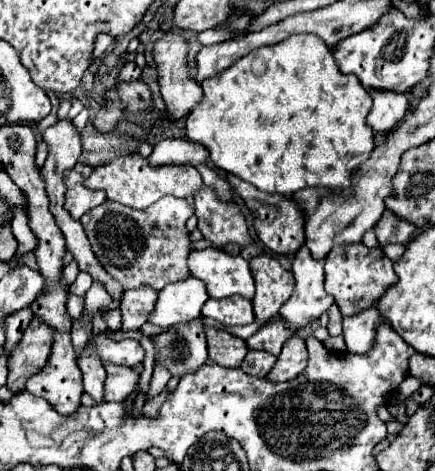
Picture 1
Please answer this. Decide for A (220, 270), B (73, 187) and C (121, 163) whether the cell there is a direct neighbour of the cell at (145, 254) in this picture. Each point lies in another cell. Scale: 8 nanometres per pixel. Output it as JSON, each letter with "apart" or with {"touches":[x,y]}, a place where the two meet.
{"A":{"touches":[187,264]},"B":{"touches":[92,208]},"C":{"touches":[149,205]}}

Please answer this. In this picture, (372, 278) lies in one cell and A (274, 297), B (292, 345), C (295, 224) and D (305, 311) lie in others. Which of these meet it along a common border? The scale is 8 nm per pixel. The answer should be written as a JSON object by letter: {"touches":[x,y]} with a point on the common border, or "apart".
{"A":"apart","B":"apart","C":"apart","D":{"touches":[324,283]}}

